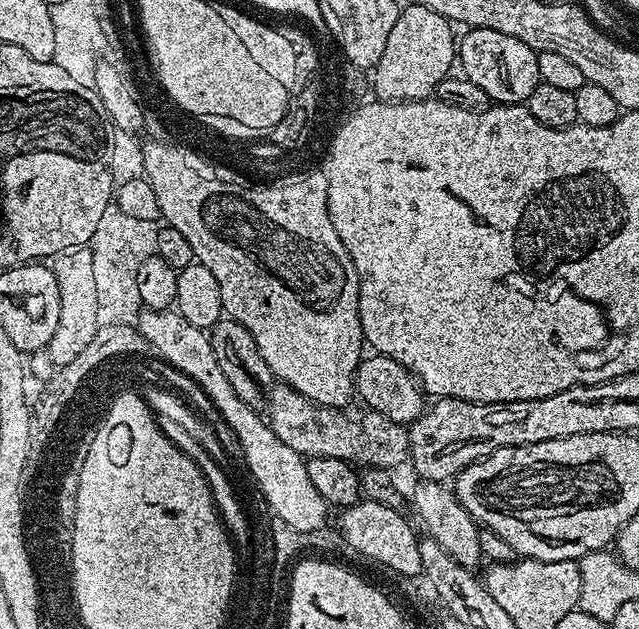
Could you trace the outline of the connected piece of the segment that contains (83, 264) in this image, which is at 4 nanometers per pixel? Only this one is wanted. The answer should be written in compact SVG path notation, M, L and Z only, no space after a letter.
M73 250L61 252L51 261L50 267L54 278L58 278L58 327L54 329L54 338L50 338L46 353L56 366L73 361L75 357L97 334L100 324L98 322L97 291L94 290L94 266L92 253L88 250Z

